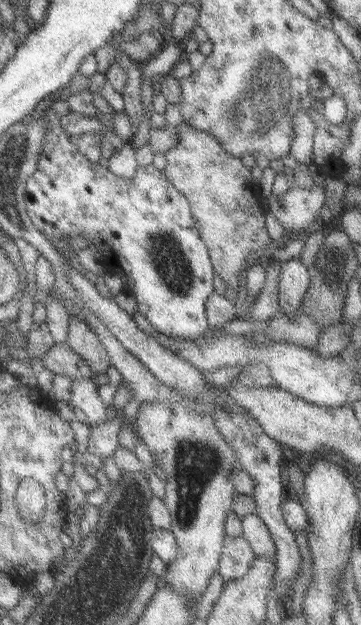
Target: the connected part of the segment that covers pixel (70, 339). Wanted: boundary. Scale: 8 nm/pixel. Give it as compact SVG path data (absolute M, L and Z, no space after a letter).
M70 316L65 343L87 362L93 373L106 373L111 366L106 349L85 320Z

